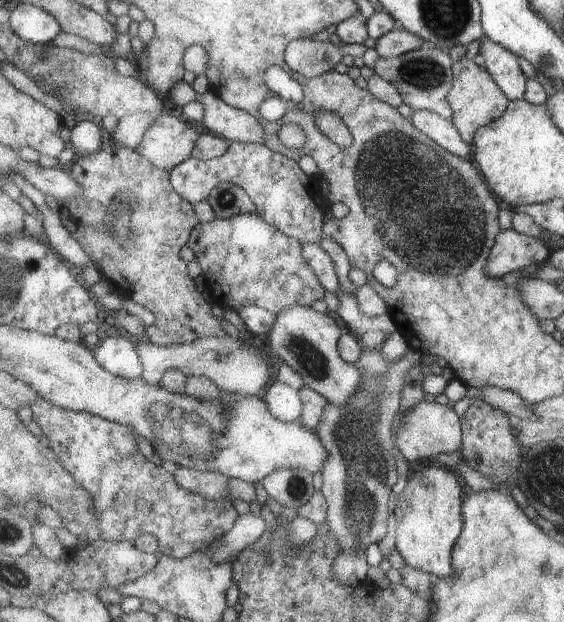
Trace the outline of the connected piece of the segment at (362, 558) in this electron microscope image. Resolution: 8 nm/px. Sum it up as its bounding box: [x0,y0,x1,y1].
[333,549,370,587]

